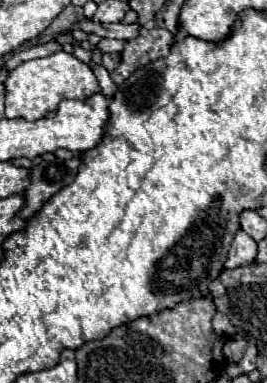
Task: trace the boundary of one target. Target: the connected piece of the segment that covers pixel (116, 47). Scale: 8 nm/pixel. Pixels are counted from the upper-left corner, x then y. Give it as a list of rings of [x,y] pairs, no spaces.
[[[101,39],[97,45],[102,53],[121,53],[124,46],[125,41],[117,39]]]

